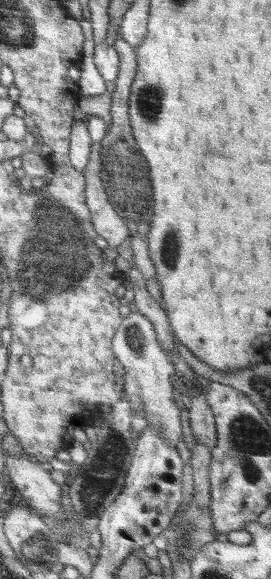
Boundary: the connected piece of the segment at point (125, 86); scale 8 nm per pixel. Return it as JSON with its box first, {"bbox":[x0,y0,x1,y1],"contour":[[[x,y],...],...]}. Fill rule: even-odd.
{"bbox":[100,29,154,241],"contour":[[[117,29],[117,40],[112,45],[119,55],[119,72],[114,80],[114,91],[111,93],[112,103],[110,118],[112,127],[107,129],[104,139],[100,141],[100,156],[102,156],[102,173],[106,185],[106,193],[110,196],[110,201],[114,203],[117,214],[127,222],[129,235],[139,235],[146,241],[150,229],[150,221],[154,215],[154,199],[152,199],[152,183],[148,175],[148,163],[144,155],[140,152],[139,145],[132,135],[130,121],[130,97],[131,86],[138,74],[138,55],[136,49],[131,46]]]}

